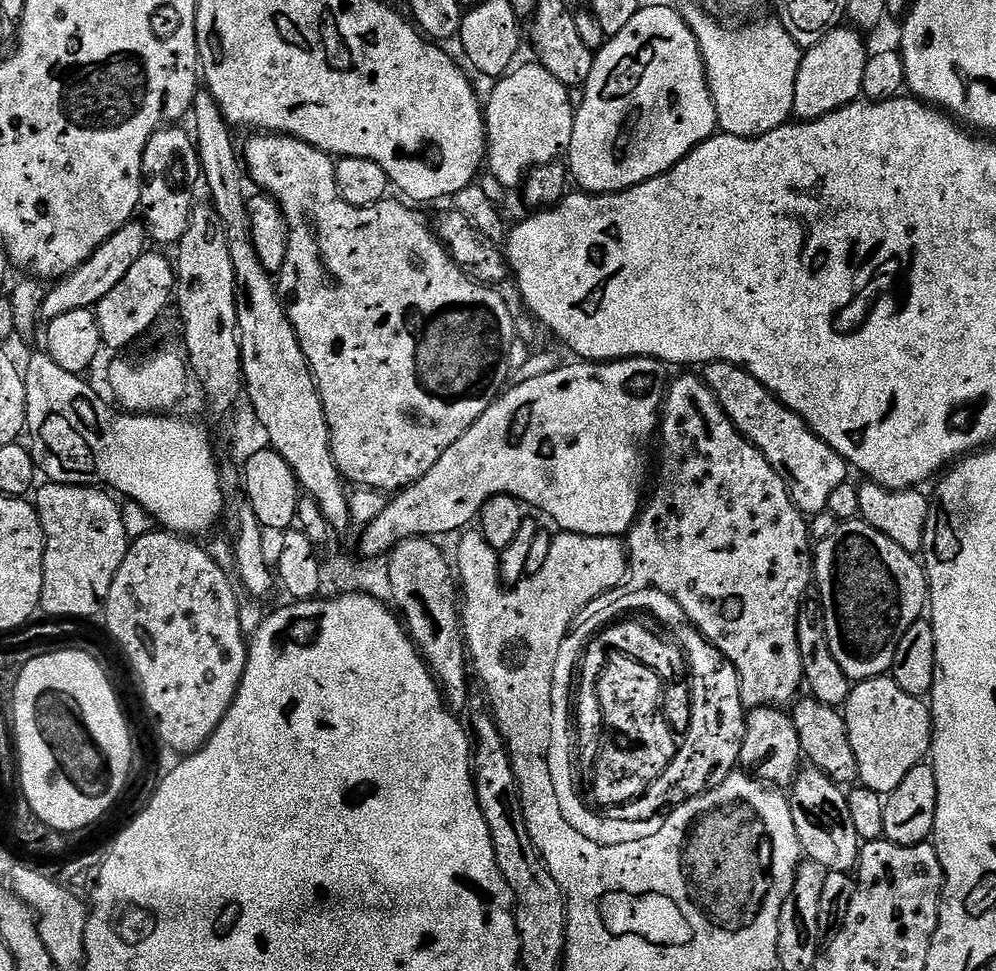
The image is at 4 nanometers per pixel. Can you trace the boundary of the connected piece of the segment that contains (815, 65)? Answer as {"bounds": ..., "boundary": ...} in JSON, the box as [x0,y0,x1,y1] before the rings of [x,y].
{"bounds":[793,26,870,121],"boundary":[[[851,26],[834,29],[822,42],[807,49],[801,55],[798,66],[798,82],[794,82],[793,117],[797,121],[817,120],[848,104],[857,103],[862,96],[862,73],[870,48],[864,45],[865,37]]]}

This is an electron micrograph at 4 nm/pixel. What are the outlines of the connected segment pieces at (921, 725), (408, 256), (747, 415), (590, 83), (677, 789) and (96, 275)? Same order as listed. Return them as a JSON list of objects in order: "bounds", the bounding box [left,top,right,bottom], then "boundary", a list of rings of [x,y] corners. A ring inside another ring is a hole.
[{"bounds":[842,675,932,798],"boundary":[[[891,675],[875,676],[853,683],[852,693],[842,706],[842,715],[848,723],[850,746],[854,746],[854,758],[858,758],[859,783],[863,787],[887,798],[894,790],[898,790],[902,778],[906,778],[914,766],[925,763],[932,746],[932,714],[929,705],[919,696],[906,694],[906,690],[902,690],[902,686],[898,686]]]},{"bounds":[242,134,517,494],"boundary":[[[252,134],[248,145],[243,145],[242,160],[246,165],[247,175],[251,183],[257,184],[261,193],[267,194],[276,201],[286,218],[288,227],[288,249],[286,262],[278,273],[278,291],[280,301],[284,303],[286,314],[294,326],[294,334],[302,346],[302,354],[306,354],[306,362],[310,366],[312,376],[316,379],[316,389],[322,402],[322,410],[326,414],[330,446],[334,454],[336,468],[349,485],[365,484],[368,488],[381,488],[388,494],[395,494],[422,479],[427,472],[490,410],[490,406],[505,391],[509,383],[510,365],[508,355],[512,352],[512,343],[517,343],[514,328],[514,316],[507,308],[505,297],[495,287],[477,284],[468,277],[452,260],[442,241],[436,237],[433,225],[420,212],[415,212],[407,203],[399,204],[393,198],[379,200],[365,208],[354,206],[351,200],[344,197],[340,183],[336,177],[336,164],[327,152],[318,150],[294,136],[279,134]]]},{"bounds":[702,362,850,518],"boundary":[[[714,362],[703,365],[702,379],[720,400],[722,410],[730,418],[732,425],[763,454],[766,462],[770,462],[770,466],[774,466],[774,470],[780,475],[782,482],[786,482],[790,498],[805,517],[811,518],[820,512],[826,512],[830,494],[834,494],[834,490],[838,490],[838,486],[842,486],[849,479],[850,465],[848,461],[839,456],[826,442],[822,442],[822,438],[815,436],[806,426],[804,419],[791,412],[779,398],[772,395],[770,390],[766,390],[766,386],[762,386],[762,382],[758,382],[758,378],[754,378],[746,370],[726,362]]]},{"bounds":[566,4,717,192],"boundary":[[[664,4],[641,6],[619,34],[605,39],[603,48],[595,53],[590,78],[582,87],[585,98],[582,108],[575,111],[573,137],[566,153],[567,171],[581,192],[624,192],[669,172],[686,154],[717,135],[716,111],[698,42],[683,15]]]},{"bounds":[660,634,746,808],"boundary":[[[696,634],[693,637],[682,644],[686,675],[692,679],[690,730],[682,737],[676,757],[666,766],[662,779],[664,793],[660,800],[672,808],[684,806],[688,800],[701,796],[708,789],[722,786],[722,782],[737,771],[746,734],[746,709],[740,697],[740,679],[738,670],[734,670],[734,662],[727,660],[703,636]]]},{"bounds":[40,222,149,322],"boundary":[[[140,222],[118,230],[115,236],[111,236],[94,253],[91,260],[86,261],[78,270],[71,272],[64,279],[55,281],[45,291],[40,311],[41,321],[47,322],[59,318],[62,314],[70,314],[70,310],[95,309],[96,305],[102,302],[102,298],[106,298],[106,294],[110,294],[110,290],[114,290],[114,286],[118,286],[118,282],[122,282],[122,278],[126,278],[126,274],[133,268],[134,262],[138,262],[138,258],[142,258],[149,240],[147,228]]]}]

